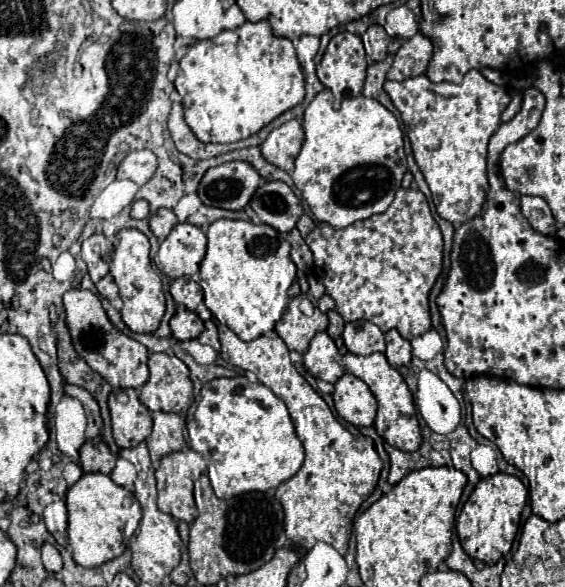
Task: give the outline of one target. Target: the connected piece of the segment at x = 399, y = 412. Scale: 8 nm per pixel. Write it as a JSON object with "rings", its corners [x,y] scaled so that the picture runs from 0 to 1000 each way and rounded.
{"rings":[[[673,600],[651,603],[651,606],[634,606],[634,603],[612,603],[605,610],[605,624],[612,634],[627,637],[630,644],[644,647],[658,671],[669,681],[669,709],[665,709],[665,736],[697,763],[712,767],[712,770],[733,770],[743,763],[747,753],[747,736],[740,726],[740,712],[736,712],[736,695],[733,695],[733,681],[729,681],[729,668],[722,664],[715,644],[708,641],[704,630],[697,630],[683,606]]]}

